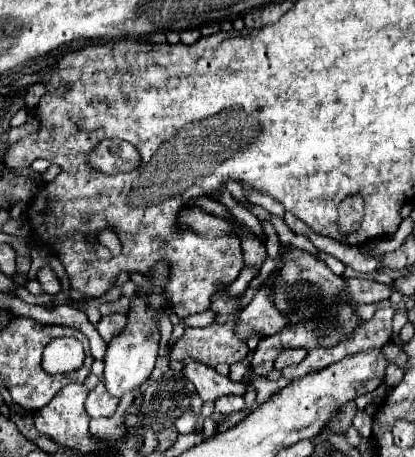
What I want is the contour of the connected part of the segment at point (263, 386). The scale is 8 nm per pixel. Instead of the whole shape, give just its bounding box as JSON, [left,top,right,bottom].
[243,372,292,405]

